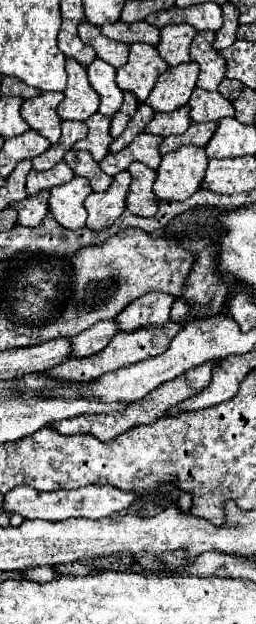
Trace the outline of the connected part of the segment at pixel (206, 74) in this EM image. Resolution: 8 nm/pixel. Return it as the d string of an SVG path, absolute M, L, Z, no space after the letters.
M198 32L192 40L190 56L200 66L196 88L214 92L226 74L226 60L212 48L214 32Z

